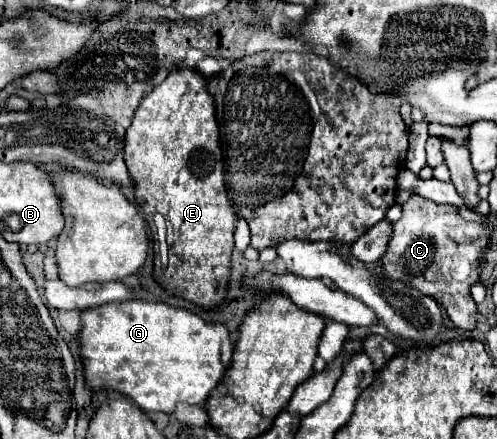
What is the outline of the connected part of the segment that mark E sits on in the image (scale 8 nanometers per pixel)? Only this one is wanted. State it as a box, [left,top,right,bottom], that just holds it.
[124,69,238,309]

